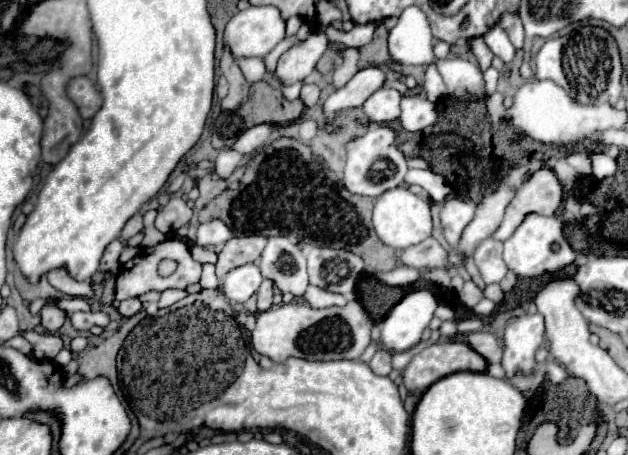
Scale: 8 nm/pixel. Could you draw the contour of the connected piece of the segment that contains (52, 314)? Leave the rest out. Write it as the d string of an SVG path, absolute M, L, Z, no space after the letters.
M44 305L42 311L40 311L40 315L42 315L42 327L48 333L56 333L62 327L64 319L66 319L66 313L62 309L54 307L54 305Z

